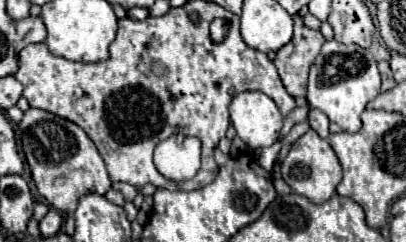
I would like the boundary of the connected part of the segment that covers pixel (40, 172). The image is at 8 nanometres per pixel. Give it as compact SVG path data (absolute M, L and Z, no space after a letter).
M28 109L18 127L22 131L22 147L36 189L52 209L74 213L82 195L102 195L110 189L110 175L94 141L76 123L44 109Z

